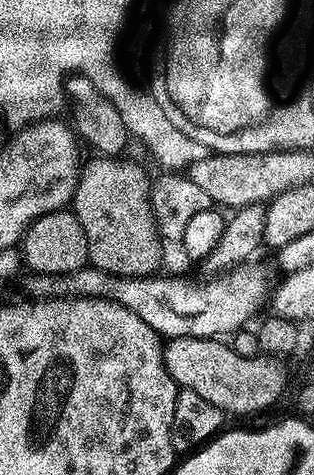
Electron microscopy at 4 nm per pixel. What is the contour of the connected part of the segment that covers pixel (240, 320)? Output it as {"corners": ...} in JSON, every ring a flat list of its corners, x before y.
{"corners":[[89,264,84,269,78,272,70,272,69,274,32,274,29,277,28,290,29,295,43,296,45,299,53,300,55,298,70,298,77,297,90,297,90,298,110,298,112,301,122,304,126,308,130,308,130,312,134,312,138,316,142,316,142,320,146,320,146,324,150,324,150,328,154,328,156,333,160,335,161,339,167,340,170,338,220,338,221,336,231,336,236,333,237,330,247,327,248,322,252,318,252,313,259,308,260,305,265,305,266,299,270,294,270,282,268,286,268,278,259,270,258,267,252,266,256,264,241,264,239,266,232,267,231,270,219,275,209,277,208,282,179,282,176,278,160,278,161,276,145,276,143,278,120,278,117,274,107,274,104,270,98,270,95,266]]}

